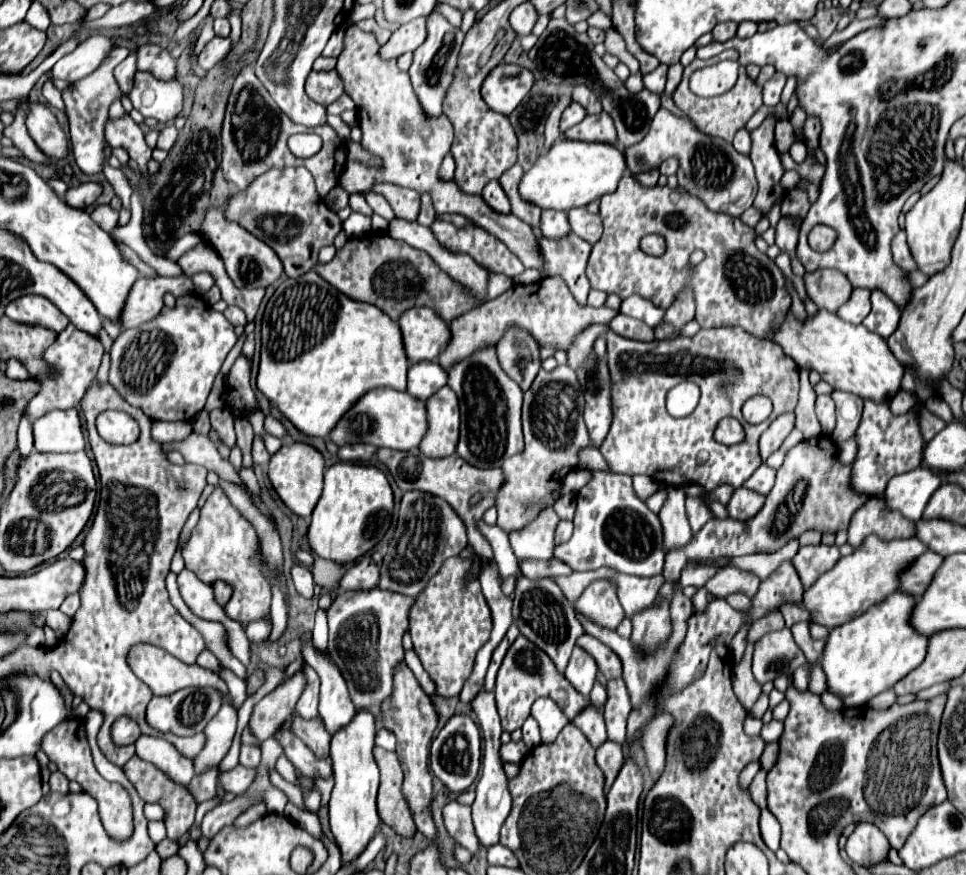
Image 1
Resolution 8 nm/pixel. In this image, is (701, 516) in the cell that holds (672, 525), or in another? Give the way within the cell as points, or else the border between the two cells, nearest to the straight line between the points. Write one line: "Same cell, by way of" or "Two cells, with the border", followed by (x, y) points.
Two cells, with the border (694, 534), (692, 532), (686, 514), (685, 501), (686, 496), (700, 496)

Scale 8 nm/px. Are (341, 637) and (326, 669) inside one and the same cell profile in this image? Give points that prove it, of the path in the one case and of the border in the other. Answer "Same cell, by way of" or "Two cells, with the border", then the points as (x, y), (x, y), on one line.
Two cells, with the border (327, 651), (346, 681), (351, 701), (356, 710)

